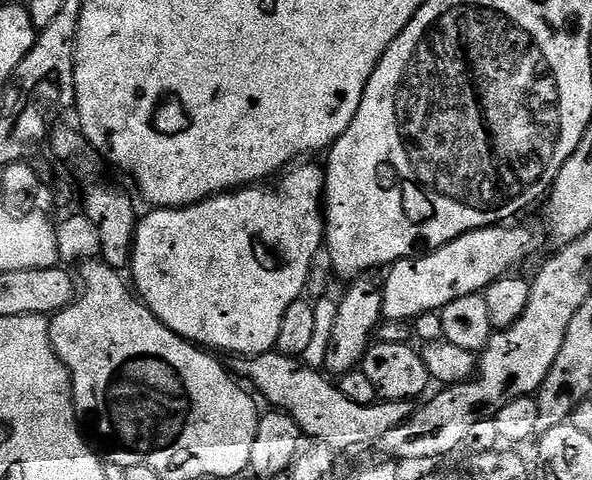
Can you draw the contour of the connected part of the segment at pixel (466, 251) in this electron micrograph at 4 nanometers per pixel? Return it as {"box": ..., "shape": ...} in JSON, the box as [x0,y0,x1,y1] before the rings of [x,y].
{"box":[382,225,534,321],"shape":[[[499,225],[476,229],[472,233],[464,233],[456,237],[448,245],[435,251],[427,251],[412,259],[402,259],[389,268],[390,276],[384,279],[382,289],[382,314],[386,319],[401,319],[413,321],[429,311],[441,312],[452,301],[460,297],[468,297],[485,292],[486,286],[503,278],[511,272],[516,263],[528,256],[534,245],[534,239],[526,227],[510,227],[514,225]]]}

